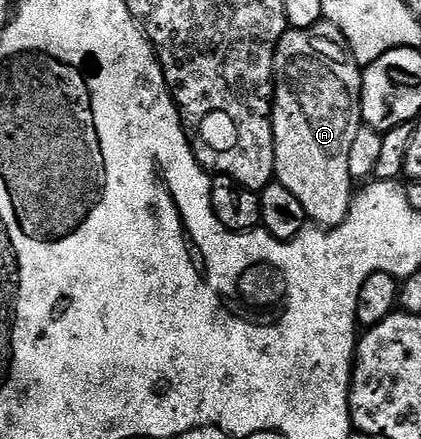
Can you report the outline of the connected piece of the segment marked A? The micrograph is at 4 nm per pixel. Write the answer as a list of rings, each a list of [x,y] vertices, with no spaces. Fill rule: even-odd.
[[[320,21],[314,23],[312,27],[305,29],[288,29],[281,37],[281,41],[275,50],[275,73],[273,76],[273,106],[271,108],[271,128],[275,138],[275,179],[301,201],[301,209],[305,209],[308,220],[312,224],[318,225],[324,229],[330,229],[341,225],[351,208],[353,198],[353,180],[349,173],[349,149],[353,145],[353,140],[357,137],[360,127],[364,126],[362,115],[362,83],[363,71],[361,65],[351,56],[347,49],[347,44],[343,34],[331,23]]]

